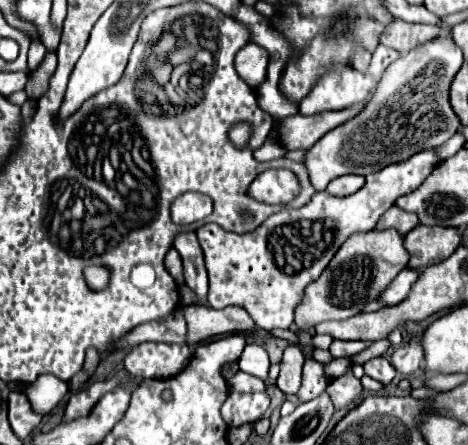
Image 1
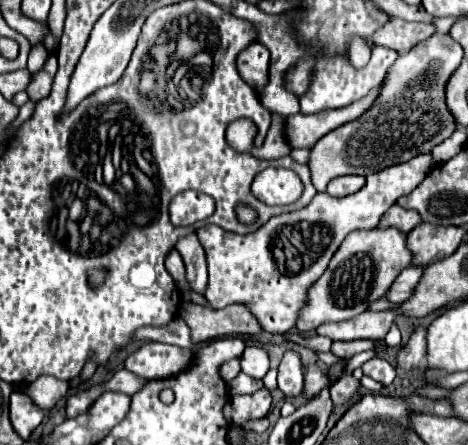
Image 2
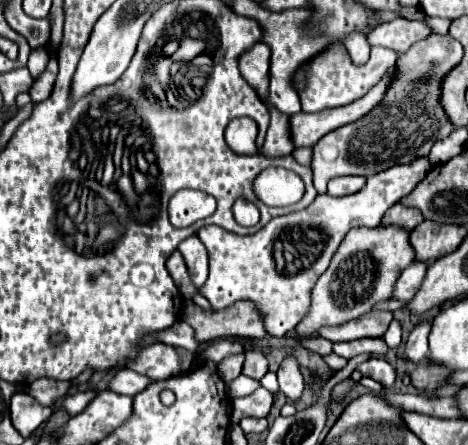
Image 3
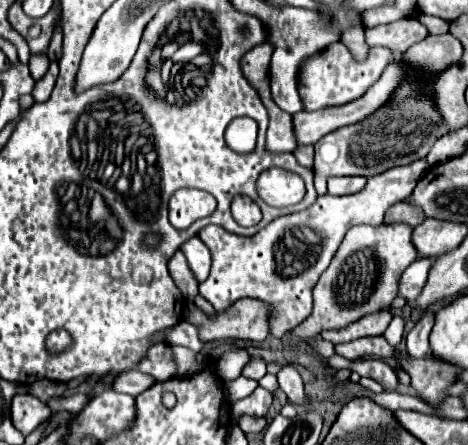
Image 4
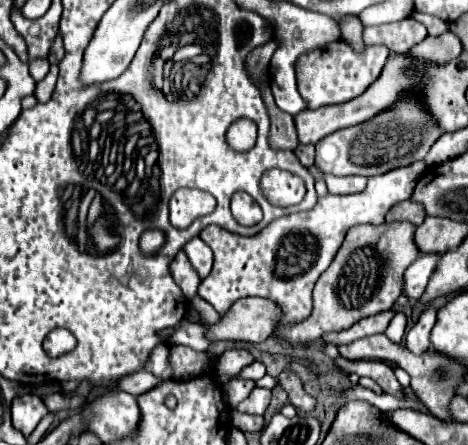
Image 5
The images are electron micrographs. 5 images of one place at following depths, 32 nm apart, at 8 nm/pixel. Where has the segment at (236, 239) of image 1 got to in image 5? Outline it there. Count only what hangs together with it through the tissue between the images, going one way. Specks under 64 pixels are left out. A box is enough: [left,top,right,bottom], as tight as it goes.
[198,160,426,324]

